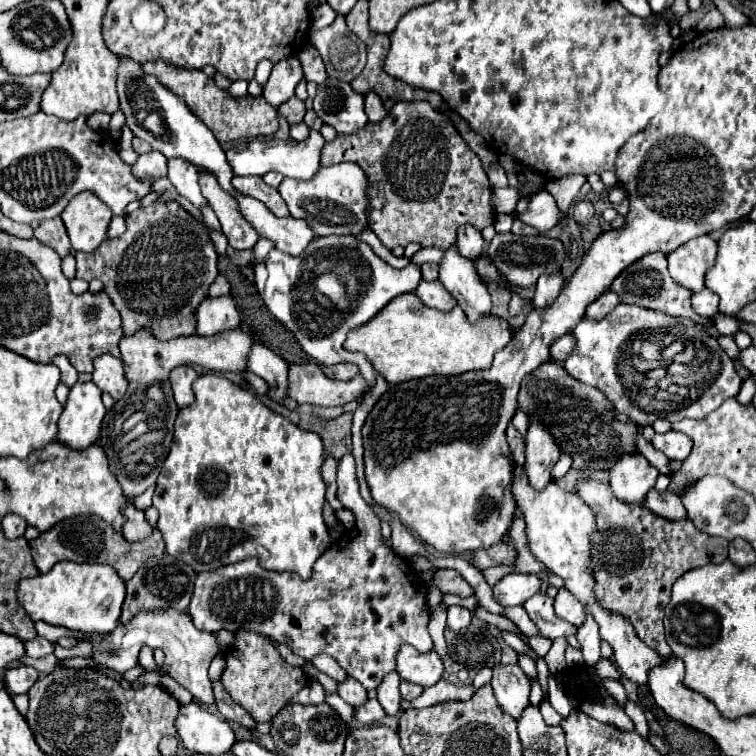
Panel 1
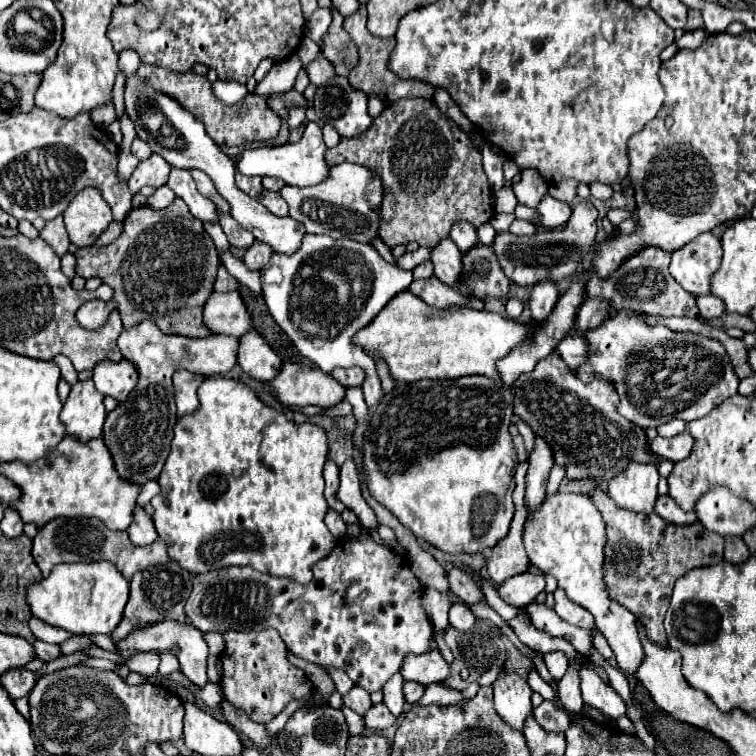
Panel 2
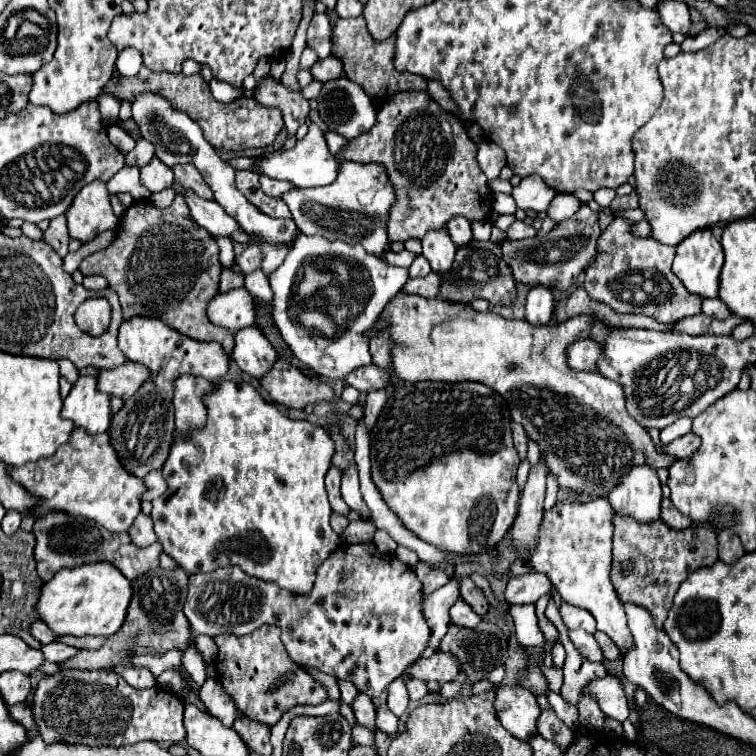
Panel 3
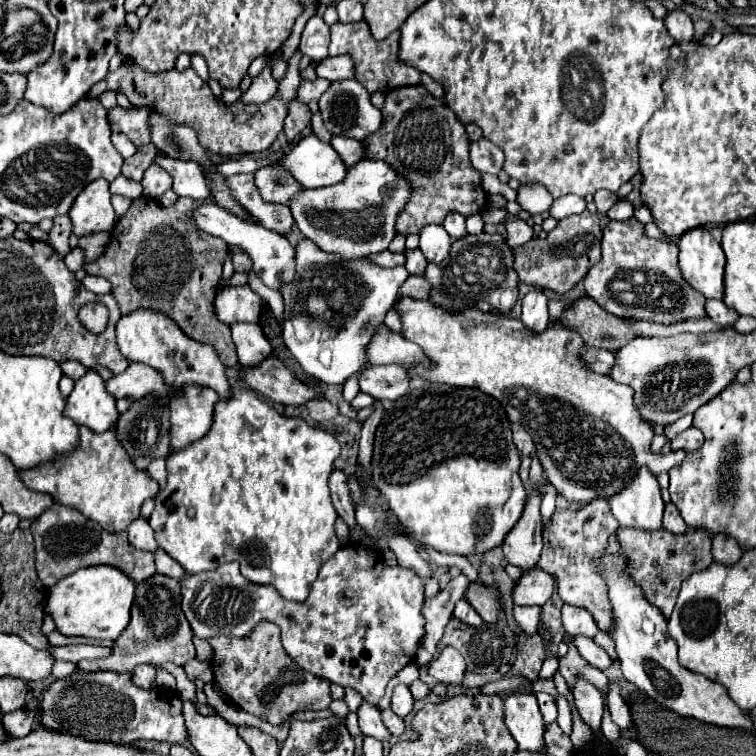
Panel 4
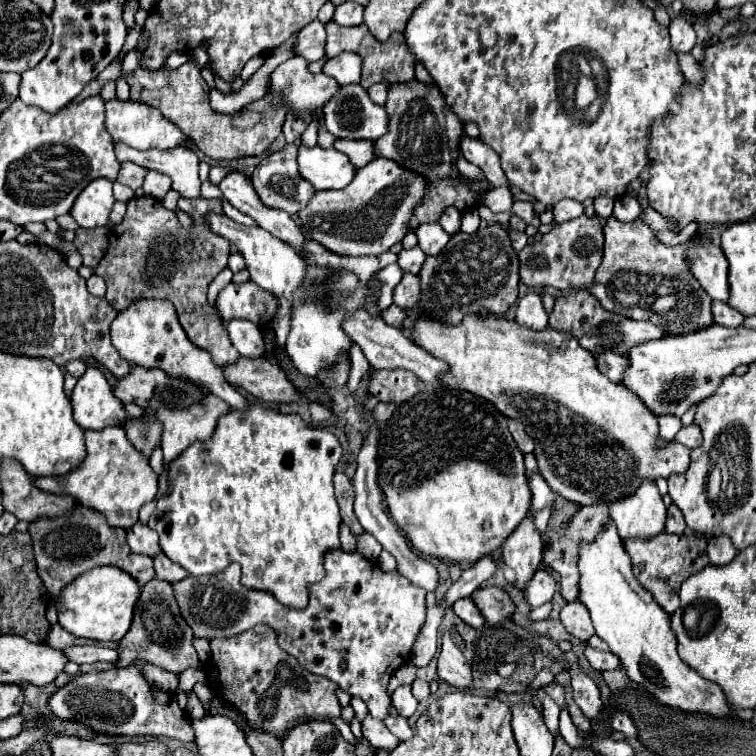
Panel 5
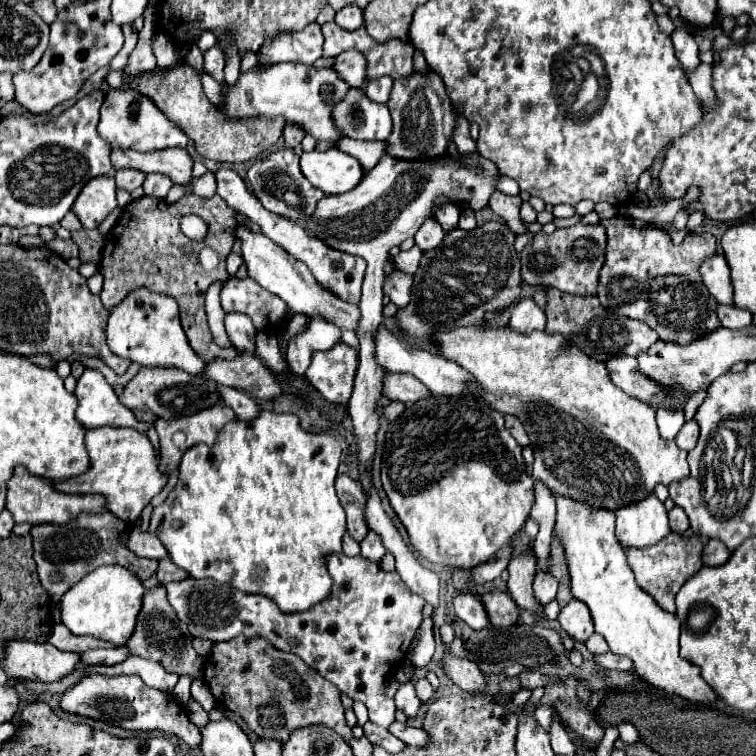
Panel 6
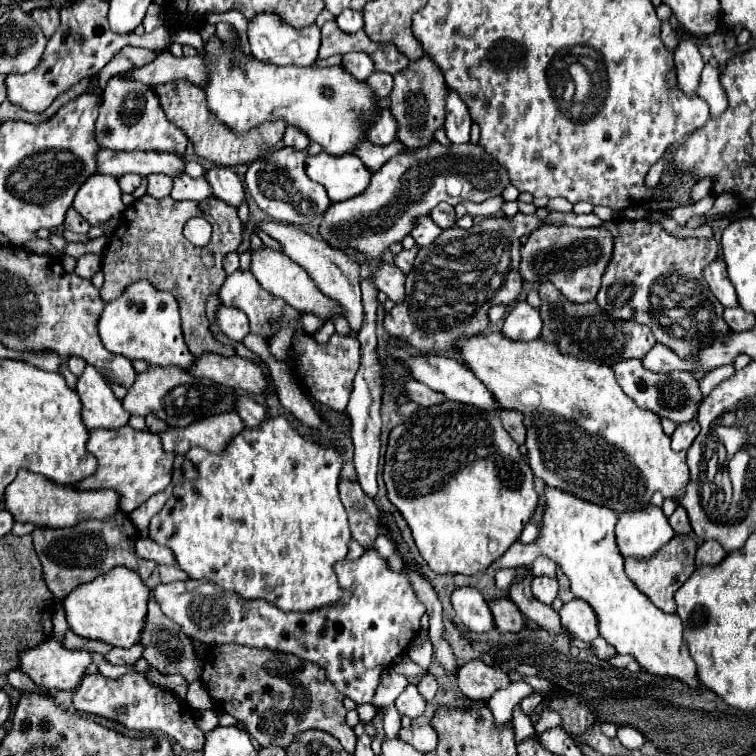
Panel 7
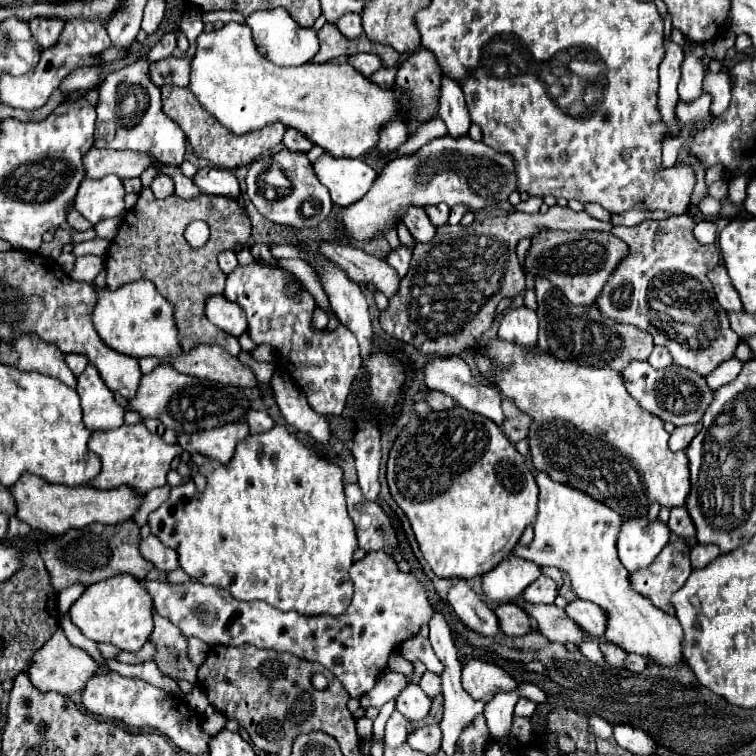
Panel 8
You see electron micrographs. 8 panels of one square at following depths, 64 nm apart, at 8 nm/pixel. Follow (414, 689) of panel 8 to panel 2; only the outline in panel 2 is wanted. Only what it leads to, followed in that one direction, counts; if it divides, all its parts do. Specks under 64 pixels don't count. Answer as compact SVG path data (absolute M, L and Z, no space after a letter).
M396 674L392 676L392 680L388 680L388 684L384 684L382 688L382 702L388 706L388 710L394 714L394 716L400 716L402 710L404 710L404 694L402 694L402 676Z

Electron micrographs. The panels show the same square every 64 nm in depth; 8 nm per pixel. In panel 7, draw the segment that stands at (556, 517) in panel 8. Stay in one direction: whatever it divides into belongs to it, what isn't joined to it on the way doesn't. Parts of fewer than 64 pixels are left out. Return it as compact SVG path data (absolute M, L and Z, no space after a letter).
M544 488L546 514L540 528L540 536L532 544L516 542L496 564L490 564L486 572L492 576L496 568L506 566L530 566L538 554L550 556L562 566L564 574L570 578L572 594L592 606L598 618L598 632L614 646L616 652L628 652L640 662L640 666L656 678L676 678L682 680L690 690L702 690L698 680L696 664L688 654L682 640L682 620L676 614L666 614L652 604L652 600L642 594L632 580L626 576L624 558L616 548L614 526L616 512L604 506L584 502L572 494L558 488Z

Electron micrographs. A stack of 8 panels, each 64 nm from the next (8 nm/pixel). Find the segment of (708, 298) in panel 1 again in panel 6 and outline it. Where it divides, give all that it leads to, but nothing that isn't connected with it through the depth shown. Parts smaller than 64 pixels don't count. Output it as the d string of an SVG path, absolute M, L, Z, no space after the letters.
M718 304L718 316L720 316L720 324L724 328L732 328L732 330L748 328L752 324L752 314L742 308L736 308L736 306Z

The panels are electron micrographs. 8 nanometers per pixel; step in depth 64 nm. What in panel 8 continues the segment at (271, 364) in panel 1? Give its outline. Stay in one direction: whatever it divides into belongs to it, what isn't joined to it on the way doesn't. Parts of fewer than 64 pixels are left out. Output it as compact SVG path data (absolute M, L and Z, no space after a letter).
M224 296L208 298L208 302L206 302L206 316L222 332L228 332L230 336L236 336L236 338L240 338L240 334L244 334L246 328L248 328L244 310L238 304L228 302Z

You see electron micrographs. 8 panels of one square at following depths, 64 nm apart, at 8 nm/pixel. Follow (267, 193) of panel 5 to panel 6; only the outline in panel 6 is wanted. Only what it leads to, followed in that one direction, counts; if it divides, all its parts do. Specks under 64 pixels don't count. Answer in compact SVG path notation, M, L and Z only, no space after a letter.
M272 152L262 160L256 160L254 166L248 170L248 182L256 198L262 202L262 206L274 214L280 214L290 220L304 220L306 216L312 216L316 202L324 196L316 186L308 184L304 174L300 172L300 160L298 154L290 152Z

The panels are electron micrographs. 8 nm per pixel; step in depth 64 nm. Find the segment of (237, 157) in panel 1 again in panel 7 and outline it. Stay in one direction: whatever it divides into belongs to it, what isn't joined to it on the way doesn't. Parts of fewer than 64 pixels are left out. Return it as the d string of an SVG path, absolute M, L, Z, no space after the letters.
M320 152L316 156L308 154L306 156L306 174L310 180L314 180L326 188L332 202L348 200L348 198L364 192L370 182L370 176L372 176L358 156L328 156L328 152Z

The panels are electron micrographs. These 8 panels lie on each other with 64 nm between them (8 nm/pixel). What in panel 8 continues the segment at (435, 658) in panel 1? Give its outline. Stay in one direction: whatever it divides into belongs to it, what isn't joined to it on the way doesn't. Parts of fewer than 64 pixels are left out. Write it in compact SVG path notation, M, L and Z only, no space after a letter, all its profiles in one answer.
M468 660L462 668L464 690L482 702L490 702L498 692L510 692L516 688L516 680L498 668L496 664L482 660Z

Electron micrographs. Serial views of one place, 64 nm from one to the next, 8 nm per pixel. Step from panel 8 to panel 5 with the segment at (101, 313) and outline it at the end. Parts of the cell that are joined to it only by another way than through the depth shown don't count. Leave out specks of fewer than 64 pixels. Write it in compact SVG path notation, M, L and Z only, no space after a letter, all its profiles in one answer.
M136 300L134 304L130 304L128 310L116 316L110 334L112 334L112 344L120 354L124 354L128 362L140 366L154 366L168 372L168 376L172 378L184 378L196 384L204 384L204 388L220 396L232 408L246 406L246 398L232 384L226 382L222 368L214 364L212 356L208 356L208 352L196 348L196 344L188 340L186 332L180 328L174 306L168 300Z

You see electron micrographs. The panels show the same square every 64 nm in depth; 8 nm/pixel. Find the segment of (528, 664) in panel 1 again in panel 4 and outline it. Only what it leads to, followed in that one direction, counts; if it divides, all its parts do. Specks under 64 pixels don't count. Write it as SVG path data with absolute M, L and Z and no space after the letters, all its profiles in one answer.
M558 694L556 698L556 706L558 706L558 724L560 724L560 728L566 732L566 734L570 734L572 732L572 710L570 710L570 704L568 704L568 700L566 700L566 696L562 696L562 694Z

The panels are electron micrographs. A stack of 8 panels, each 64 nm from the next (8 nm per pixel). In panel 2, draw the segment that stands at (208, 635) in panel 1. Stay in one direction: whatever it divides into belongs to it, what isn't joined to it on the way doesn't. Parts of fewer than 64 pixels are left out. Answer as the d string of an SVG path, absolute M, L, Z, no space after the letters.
M164 620L164 622L156 622L156 624L146 624L146 626L138 626L134 628L128 638L118 640L116 642L116 652L120 656L120 662L116 664L124 664L128 662L132 656L148 652L148 650L168 650L172 652L174 648L178 648L178 662L180 662L180 674L192 682L198 688L204 688L208 684L206 678L206 660L208 660L208 644L204 640L204 634L196 628L192 628L190 624L184 622L172 622L172 620Z

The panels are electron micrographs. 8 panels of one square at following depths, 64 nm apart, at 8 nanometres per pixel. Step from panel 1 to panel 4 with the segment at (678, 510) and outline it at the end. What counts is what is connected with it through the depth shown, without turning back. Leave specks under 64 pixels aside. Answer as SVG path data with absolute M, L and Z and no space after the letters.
M672 502L666 504L666 508L664 508L664 528L670 530L670 532L674 532L674 534L682 534L688 528L686 522L682 520L678 508Z

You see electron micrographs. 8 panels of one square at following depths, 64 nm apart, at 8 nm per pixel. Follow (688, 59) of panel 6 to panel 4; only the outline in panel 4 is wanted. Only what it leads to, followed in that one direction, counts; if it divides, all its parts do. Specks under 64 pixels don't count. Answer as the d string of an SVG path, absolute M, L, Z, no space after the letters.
M682 8L668 10L666 16L664 16L664 26L668 28L668 32L670 32L670 36L674 40L686 40L686 42L690 42L694 38L692 20L690 20L690 16Z

